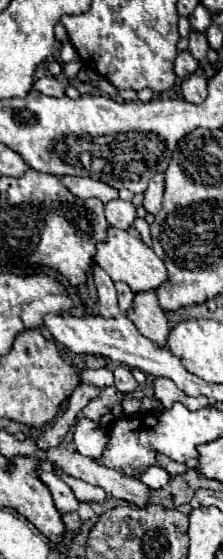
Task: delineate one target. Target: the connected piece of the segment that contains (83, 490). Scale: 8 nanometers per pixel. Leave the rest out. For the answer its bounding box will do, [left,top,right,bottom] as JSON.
[53,468,109,502]

